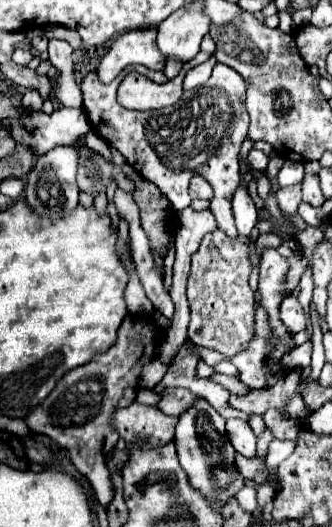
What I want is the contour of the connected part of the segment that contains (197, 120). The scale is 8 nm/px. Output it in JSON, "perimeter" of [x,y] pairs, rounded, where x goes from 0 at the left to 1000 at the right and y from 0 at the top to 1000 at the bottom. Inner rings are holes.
{"perimeter":[[[392,123],[337,157],[301,157],[289,139],[265,139],[247,154],[253,207],[271,241],[319,271],[337,271],[410,324],[476,324],[476,359],[506,374],[512,389],[542,400],[572,389],[566,351],[584,332],[614,336],[639,359],[639,404],[687,446],[717,446],[699,408],[699,370],[723,351],[723,279],[747,256],[747,218],[735,207],[741,157],[699,127],[645,123],[639,146],[608,173],[566,173],[554,184],[494,207],[392,211],[349,192],[349,161],[392,139],[416,135],[464,157],[500,157],[494,139]]]}

